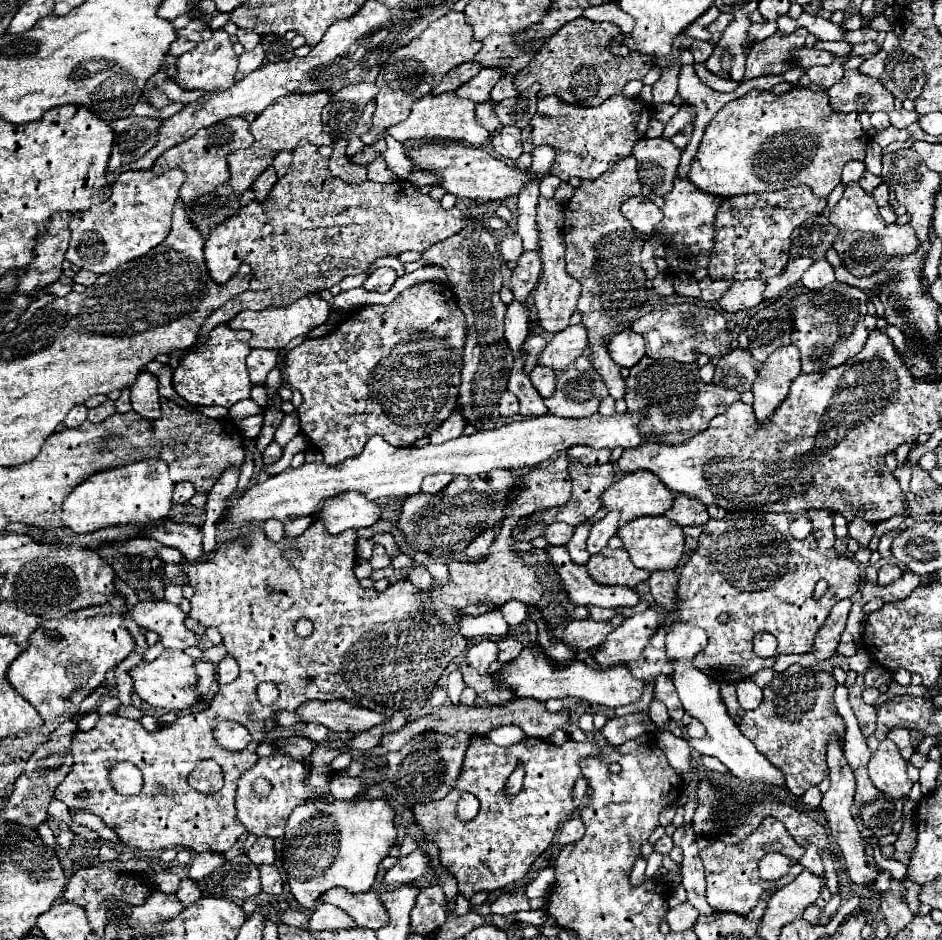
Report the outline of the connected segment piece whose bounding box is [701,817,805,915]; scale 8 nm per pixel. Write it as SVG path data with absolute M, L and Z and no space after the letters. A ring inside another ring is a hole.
M767 817L757 831L753 831L741 845L727 845L727 843L709 843L703 851L701 851L701 859L705 865L705 875L707 875L707 901L715 911L733 911L739 915L749 913L763 891L767 891L773 885L787 885L789 881L793 881L799 871L803 871L803 865L799 863L799 859L803 857L805 849L801 845L795 843L795 839L789 835L789 831L785 829L785 825L781 821L777 821L775 817ZM767 853L783 853L787 857L791 857L793 863L793 873L781 877L779 881L765 881L759 877L757 865L759 859Z

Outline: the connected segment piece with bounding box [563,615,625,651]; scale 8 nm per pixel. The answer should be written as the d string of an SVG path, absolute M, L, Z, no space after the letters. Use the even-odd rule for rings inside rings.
M615 615L607 623L583 623L583 621L571 621L563 627L563 641L569 643L577 650L590 650L598 647L605 640L605 635L613 629L617 629L623 623L623 615Z

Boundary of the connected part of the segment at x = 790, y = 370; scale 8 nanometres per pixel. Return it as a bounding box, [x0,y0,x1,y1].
[751,345,801,423]

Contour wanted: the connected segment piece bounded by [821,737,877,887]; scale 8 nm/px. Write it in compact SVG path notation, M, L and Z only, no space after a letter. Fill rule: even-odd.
M831 737L829 745L827 745L827 767L829 767L831 787L823 795L821 807L823 807L825 817L829 821L831 835L837 841L837 845L839 845L843 857L845 857L845 865L847 865L847 873L849 873L851 881L865 887L869 881L875 881L877 871L871 869L865 863L865 845L867 845L867 841L861 837L861 833L857 831L857 825L855 825L855 821L851 817L851 805L853 805L853 793L855 793L855 777L853 777L853 769L849 767L849 763L847 763L847 759L843 755L843 743L841 743L839 737Z

